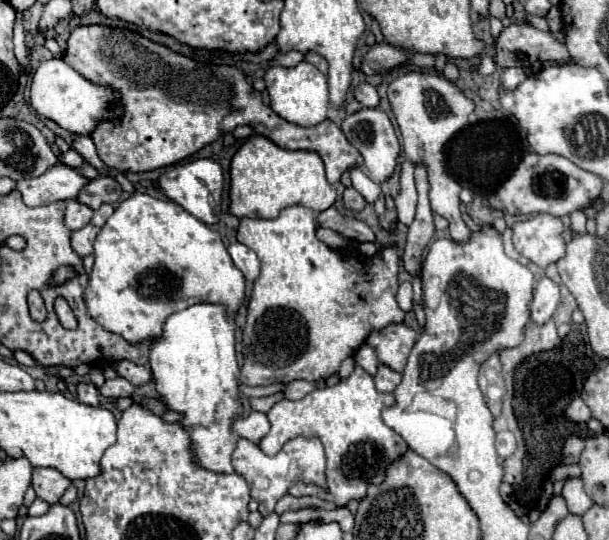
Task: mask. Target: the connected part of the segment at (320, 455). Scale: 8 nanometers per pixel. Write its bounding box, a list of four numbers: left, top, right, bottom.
[232,437,326,517]

